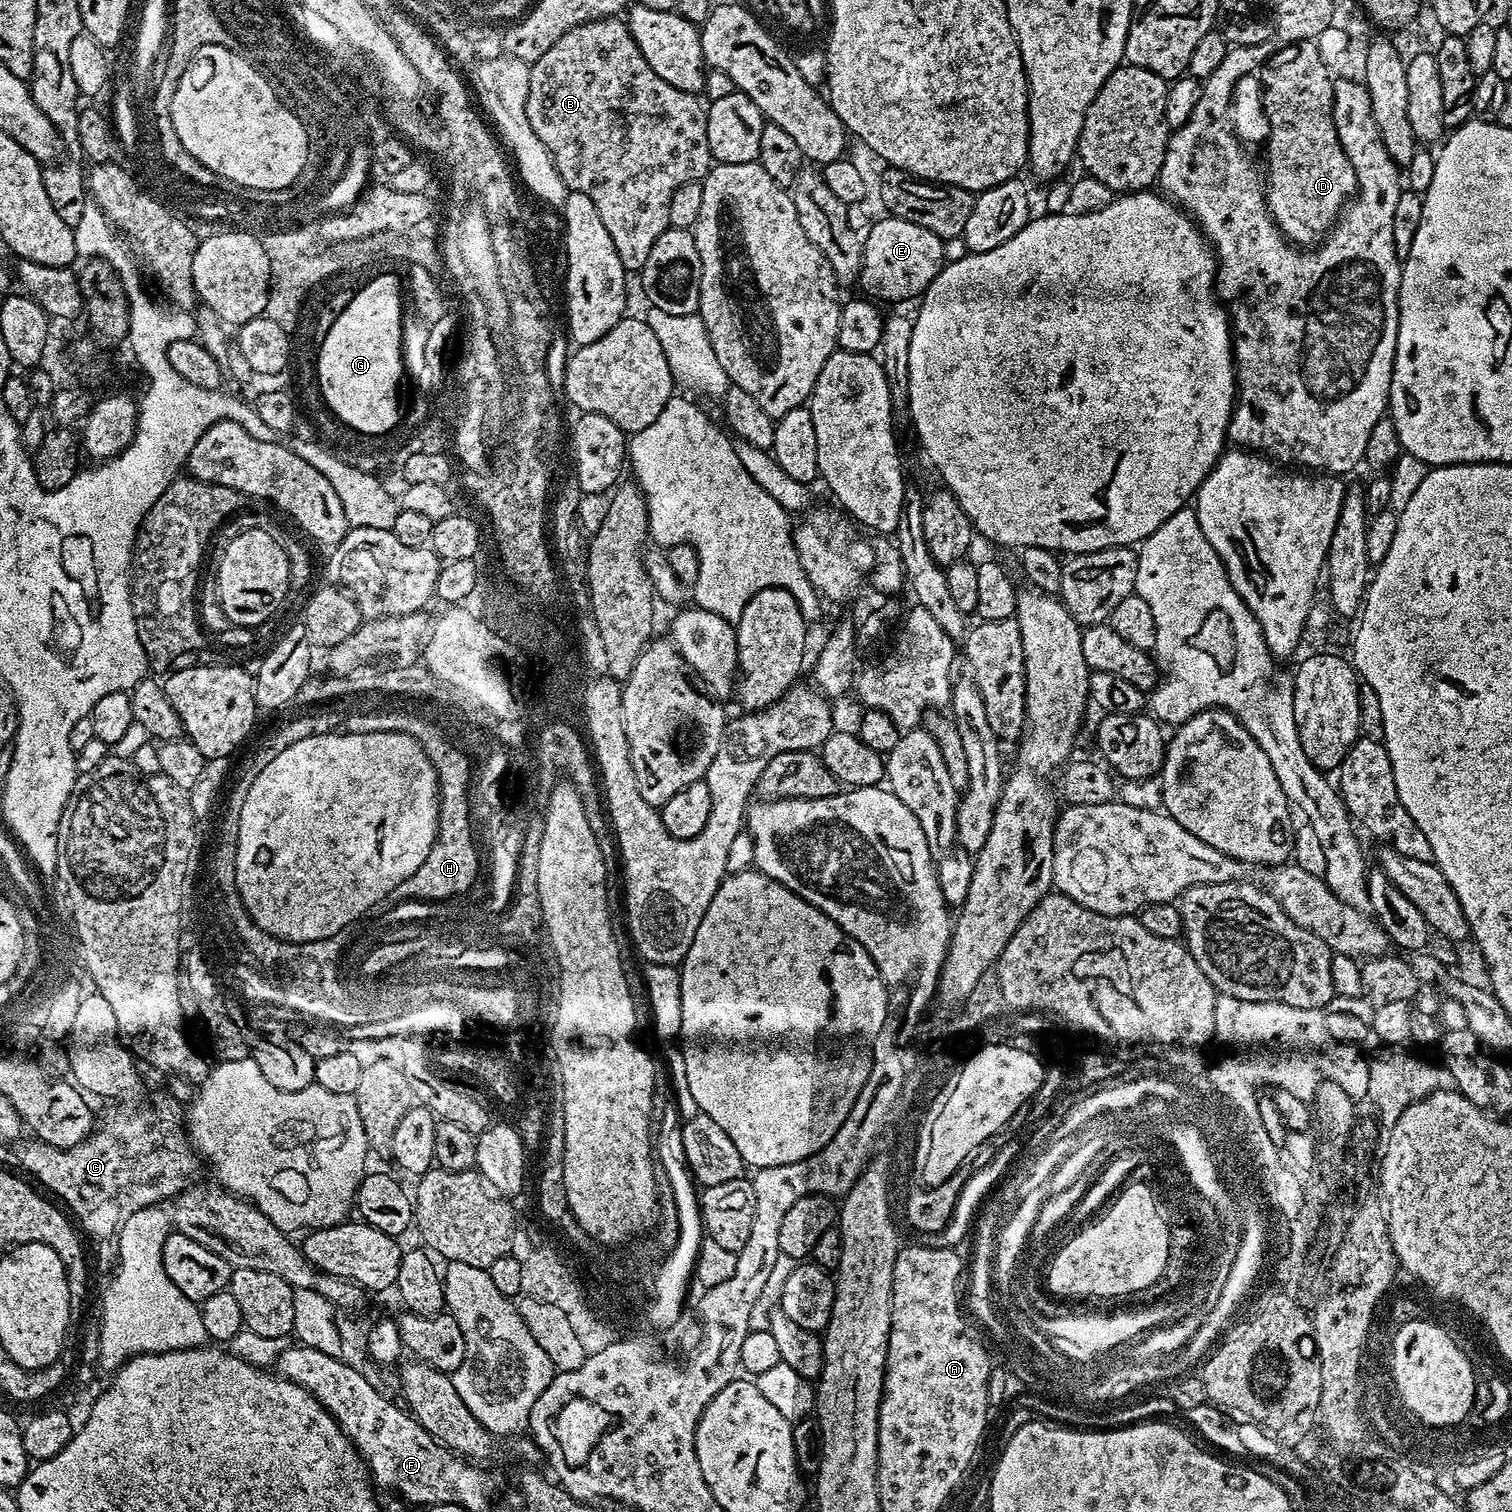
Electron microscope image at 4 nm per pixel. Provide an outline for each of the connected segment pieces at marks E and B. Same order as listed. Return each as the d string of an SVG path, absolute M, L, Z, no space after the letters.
M891 214L881 215L881 220L863 237L864 263L861 266L858 284L865 288L869 297L885 302L912 302L923 297L924 291L934 282L934 278L945 266L944 241L938 234L906 222Z
M606 16L602 20L588 20L584 24L574 26L574 30L562 34L562 38L558 38L558 42L554 42L554 46L550 46L546 54L542 54L542 58L531 61L528 70L526 118L530 118L530 126L534 126L534 134L542 138L542 146L546 146L546 150L551 154L554 166L562 182L568 187L568 191L586 194L586 198L594 202L594 207L598 210L602 223L606 226L606 231L609 232L618 250L618 258L622 258L625 273L639 273L646 266L646 258L650 258L650 250L654 242L658 242L658 234L662 234L669 228L670 198L674 195L674 190L678 190L678 186L691 180L703 181L714 163L710 146L706 142L708 114L705 105L703 103L700 105L700 100L699 95L678 90L670 86L666 78L658 78L658 74L654 74L650 62L646 62L642 50L638 48L638 42L630 34L627 23L616 16Z

